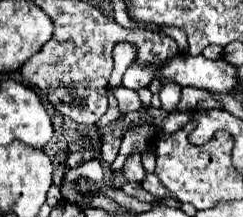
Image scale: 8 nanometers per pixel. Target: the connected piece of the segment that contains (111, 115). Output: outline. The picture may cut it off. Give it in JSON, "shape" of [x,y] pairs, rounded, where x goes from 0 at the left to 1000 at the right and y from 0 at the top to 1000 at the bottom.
{"shape":[[[461,429],[444,438],[444,456],[453,456],[453,484],[444,484],[444,512],[428,521],[428,539],[403,558],[403,576],[428,576],[428,567],[461,567],[461,558],[477,558],[486,539],[494,539],[494,502],[486,502],[486,465],[461,447]]]}

